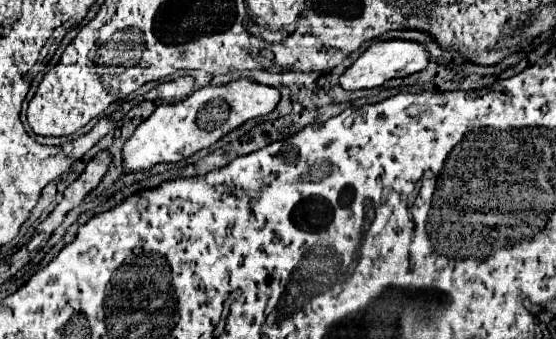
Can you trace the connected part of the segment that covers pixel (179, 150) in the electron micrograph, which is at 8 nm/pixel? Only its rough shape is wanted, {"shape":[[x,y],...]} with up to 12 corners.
{"shape":[[247,79],[159,105],[121,149],[123,173],[177,163],[281,95]]}

